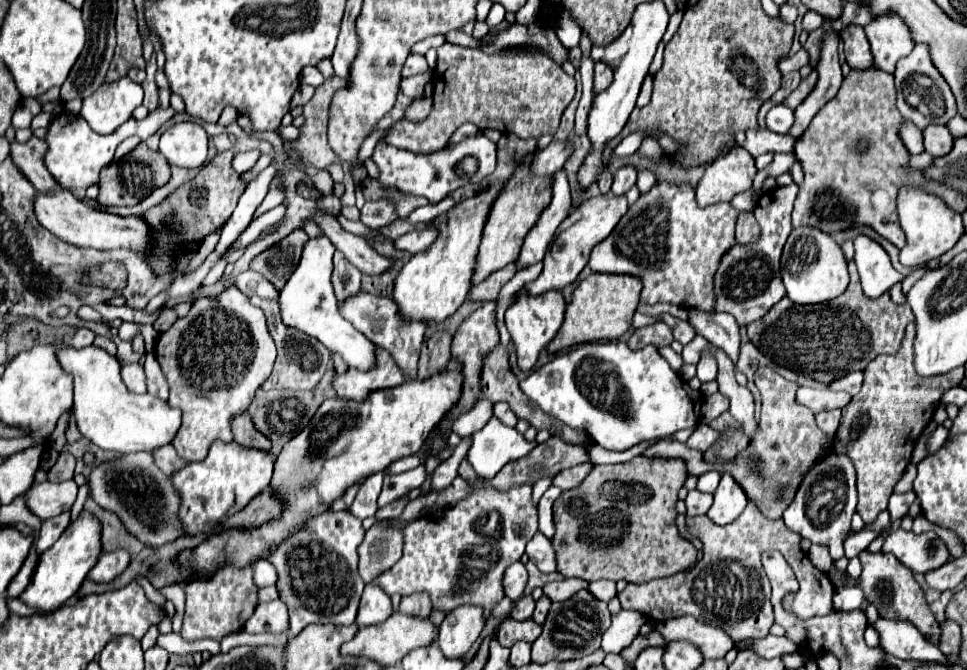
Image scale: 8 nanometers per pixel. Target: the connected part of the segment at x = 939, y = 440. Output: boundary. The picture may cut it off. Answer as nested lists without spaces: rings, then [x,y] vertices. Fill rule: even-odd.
[[[939,425],[937,429],[930,435],[927,441],[927,450],[929,454],[935,453],[946,441],[949,429]]]

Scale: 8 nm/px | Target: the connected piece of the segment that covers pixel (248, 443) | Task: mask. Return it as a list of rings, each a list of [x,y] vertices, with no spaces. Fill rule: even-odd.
[[[246,412],[232,420],[232,434],[234,434],[234,442],[240,444],[240,446],[270,452],[270,440],[252,426],[252,422],[250,422]]]

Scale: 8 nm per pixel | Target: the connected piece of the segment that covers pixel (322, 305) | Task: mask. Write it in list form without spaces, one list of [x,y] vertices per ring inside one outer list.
[[[326,236],[310,238],[304,244],[304,252],[300,258],[298,268],[288,278],[286,286],[280,292],[280,310],[284,324],[298,328],[306,334],[312,334],[320,342],[324,342],[326,348],[332,352],[338,352],[342,360],[350,368],[358,370],[370,370],[376,364],[376,344],[370,342],[364,334],[360,334],[350,322],[346,322],[336,306],[336,296],[332,290],[332,254],[334,244]]]

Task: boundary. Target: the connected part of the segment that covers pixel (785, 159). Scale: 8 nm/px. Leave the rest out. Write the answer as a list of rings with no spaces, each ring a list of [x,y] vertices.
[[[788,152],[788,154],[776,154],[776,156],[774,156],[774,162],[772,162],[766,170],[760,170],[760,172],[758,172],[754,188],[760,188],[760,184],[762,184],[762,180],[764,180],[766,176],[780,176],[784,170],[788,170],[788,168],[790,168],[792,164],[796,164],[796,162],[798,162],[798,160],[796,160],[794,152]]]

